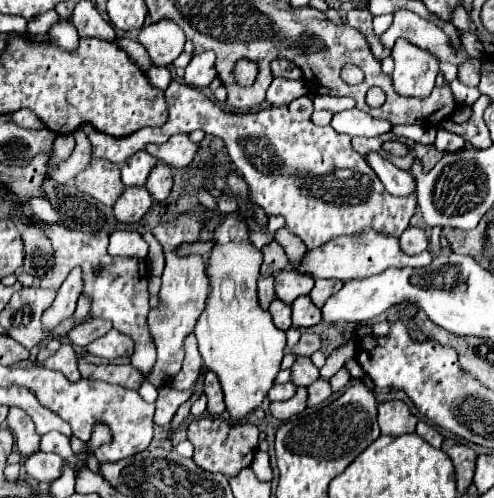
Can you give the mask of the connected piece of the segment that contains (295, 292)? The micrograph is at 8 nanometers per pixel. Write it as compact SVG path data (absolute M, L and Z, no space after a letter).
M287 268L277 274L275 292L277 292L279 300L291 304L295 298L309 294L313 284L315 284L315 280L311 280L311 276L299 276L297 272L291 272L291 268Z

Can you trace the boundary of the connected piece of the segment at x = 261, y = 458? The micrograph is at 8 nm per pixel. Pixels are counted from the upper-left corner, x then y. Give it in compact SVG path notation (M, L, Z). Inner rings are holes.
M259 450L259 452L255 454L255 458L253 458L251 470L255 472L255 476L257 476L259 480L267 480L267 482L269 482L269 480L273 478L273 472L271 472L271 466L269 466L269 454L263 452L263 450Z

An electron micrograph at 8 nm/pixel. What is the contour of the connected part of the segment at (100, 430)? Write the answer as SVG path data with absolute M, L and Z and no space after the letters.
M97 424L97 426L95 426L95 432L93 432L93 438L91 438L91 442L87 442L87 446L89 446L89 450L93 452L93 450L99 448L101 444L107 444L107 440L111 440L111 434L107 432L107 426Z

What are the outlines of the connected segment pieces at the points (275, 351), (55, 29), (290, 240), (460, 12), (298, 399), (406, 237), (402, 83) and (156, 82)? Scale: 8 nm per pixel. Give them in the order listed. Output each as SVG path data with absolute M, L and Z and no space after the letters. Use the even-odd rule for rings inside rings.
M229 214L217 224L211 240L213 248L205 262L211 292L197 320L195 336L203 364L219 376L227 410L231 420L237 422L255 410L273 386L285 356L285 332L277 330L271 314L259 306L257 278L263 256L261 250L251 244L247 224L237 214Z
M61 18L59 22L51 24L47 34L49 34L49 40L63 50L75 50L79 44L79 34L75 32L75 26L71 24L71 20Z
M281 228L275 234L275 240L285 248L291 264L295 264L295 260L299 260L299 256L303 256L303 252L307 252L307 246L295 234L291 234L287 228Z
M463 6L456 8L451 15L451 22L458 30L467 31L468 29L473 34L476 34L476 27L470 19Z
M297 388L295 396L285 400L285 402L271 402L269 410L271 416L277 420L289 420L291 416L303 412L307 406L307 388Z
M409 226L401 234L399 240L401 240L403 252L407 252L407 254L419 254L419 252L427 250L427 246L429 246L429 240L427 240L425 232L421 228L417 228L417 226Z
M399 38L391 48L391 58L395 62L395 70L391 74L393 88L401 96L423 98L431 94L439 74L439 62L435 56Z
M153 66L149 72L147 72L147 78L151 80L151 84L159 90L167 90L169 82L171 82L171 72L167 68L159 68L159 66Z

